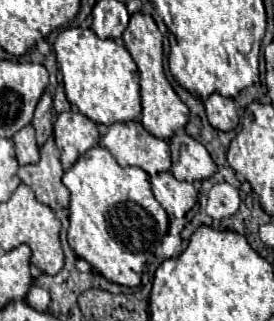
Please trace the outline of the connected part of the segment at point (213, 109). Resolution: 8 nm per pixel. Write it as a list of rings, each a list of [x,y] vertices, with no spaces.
[[[212,93],[206,101],[206,115],[212,127],[220,131],[232,131],[238,125],[238,111],[232,99],[222,97],[220,93]]]

